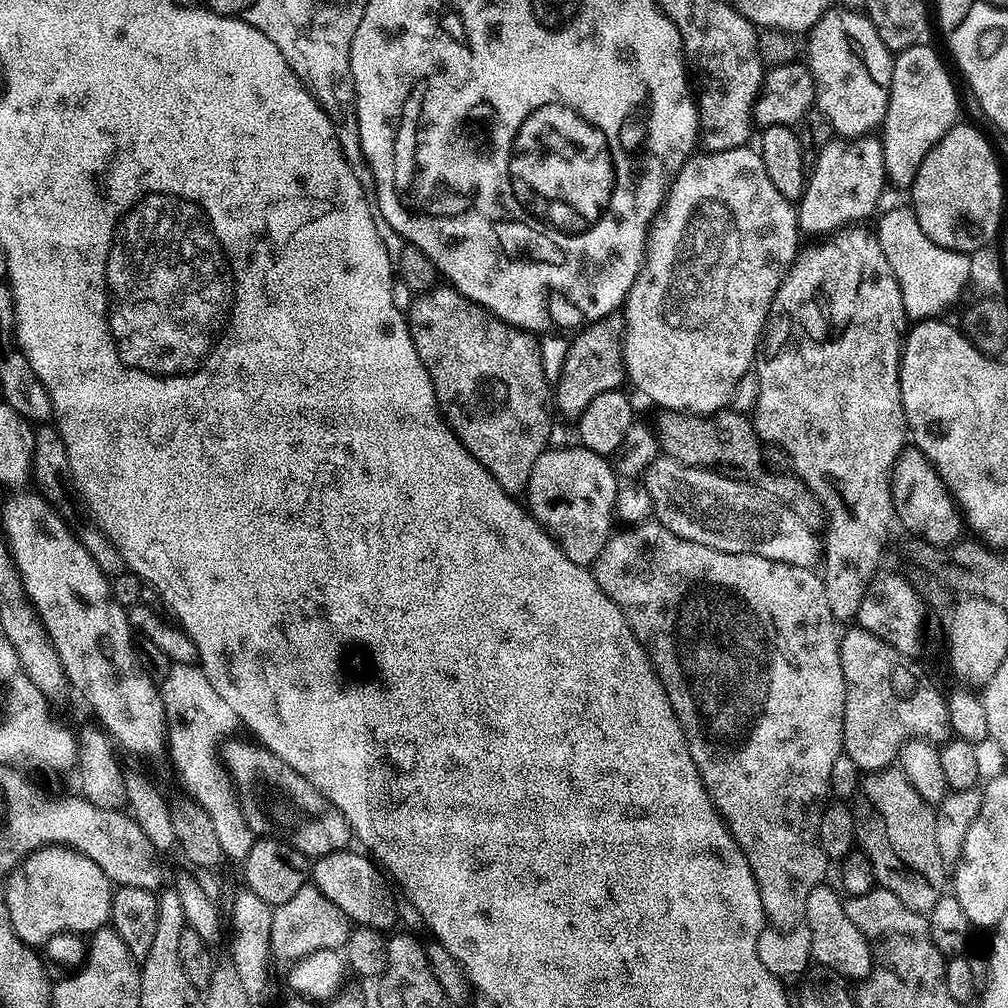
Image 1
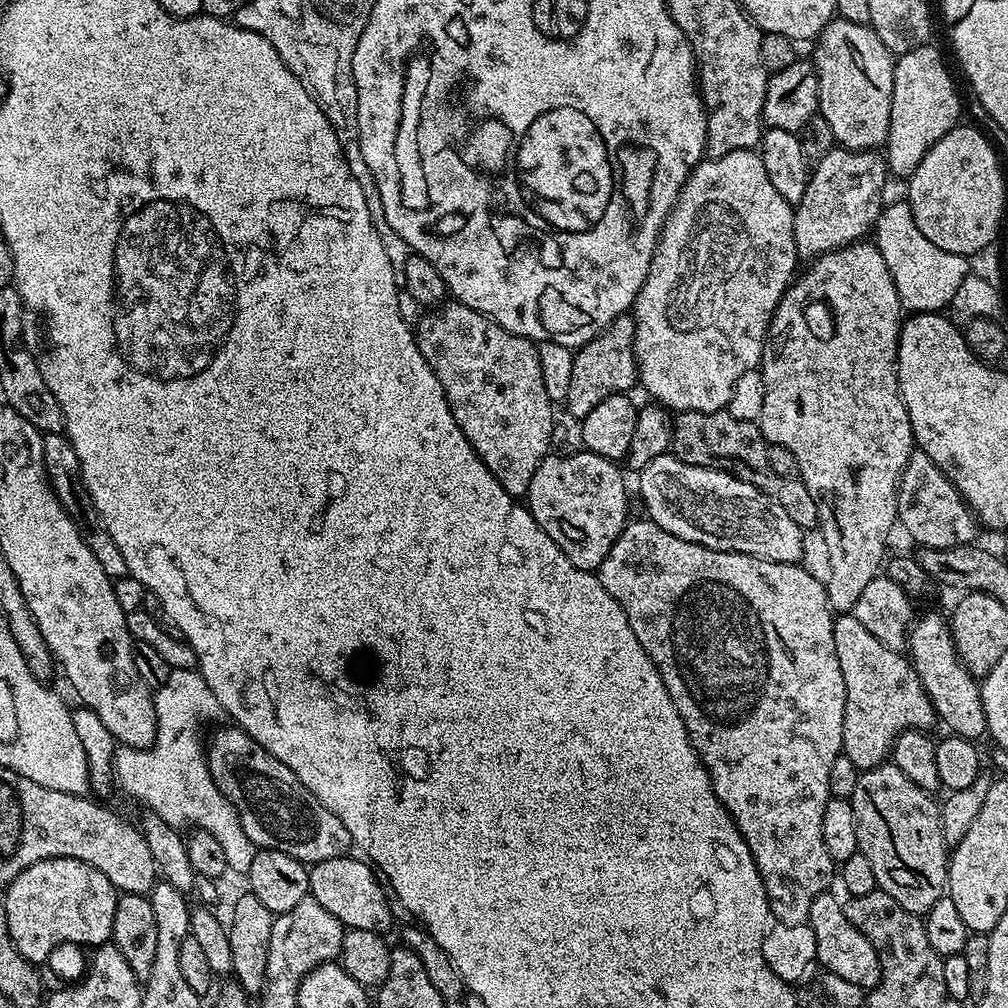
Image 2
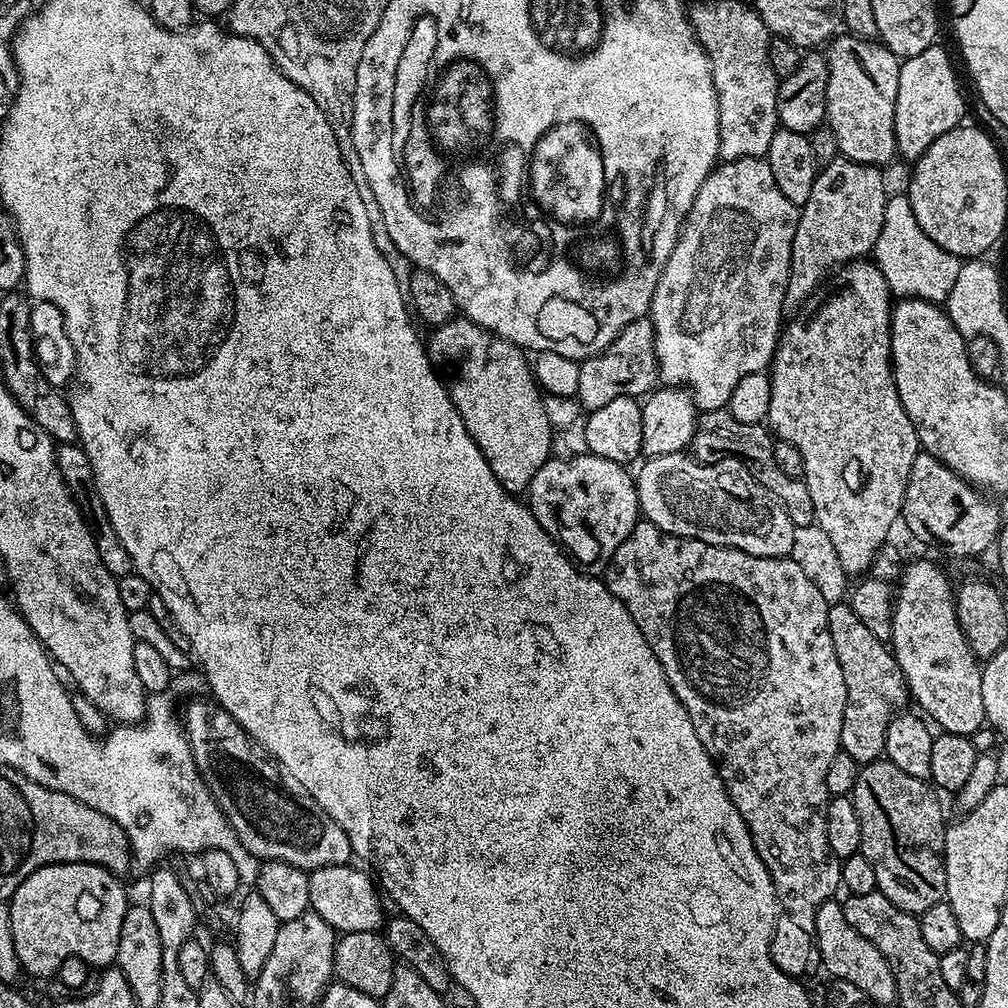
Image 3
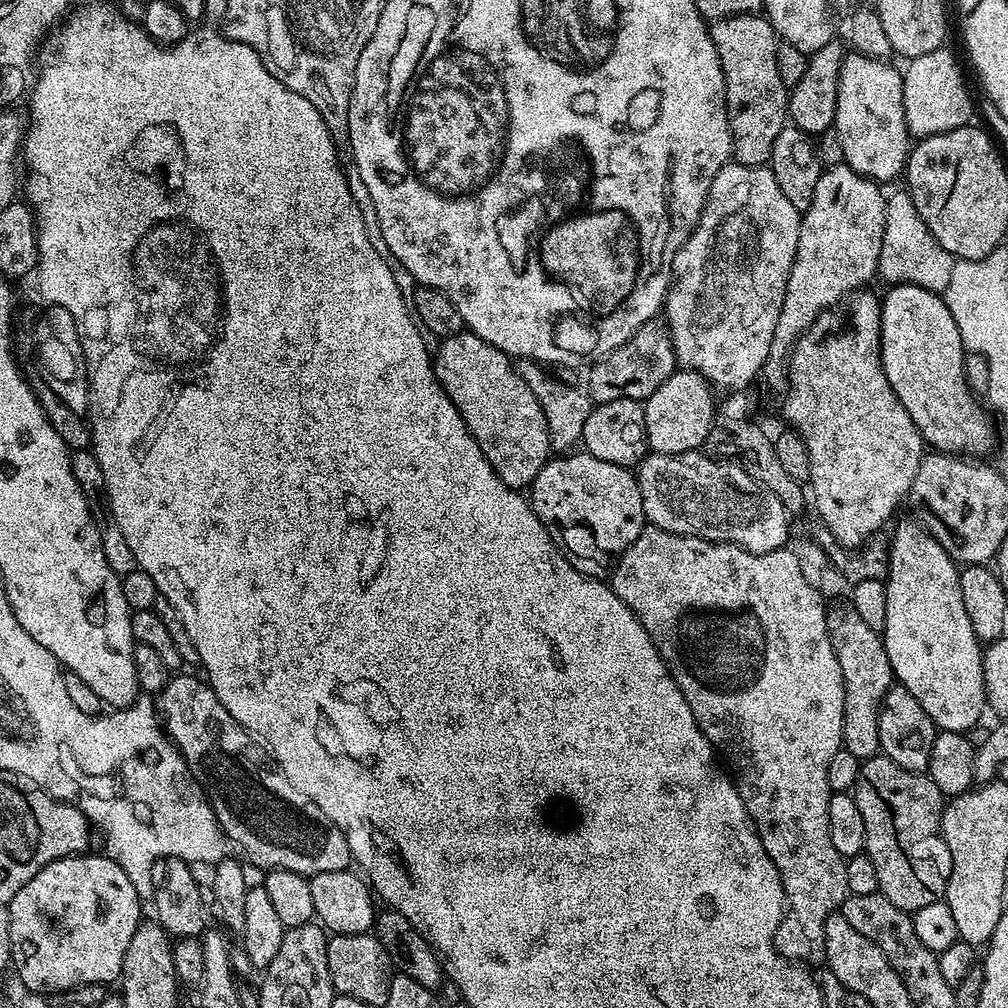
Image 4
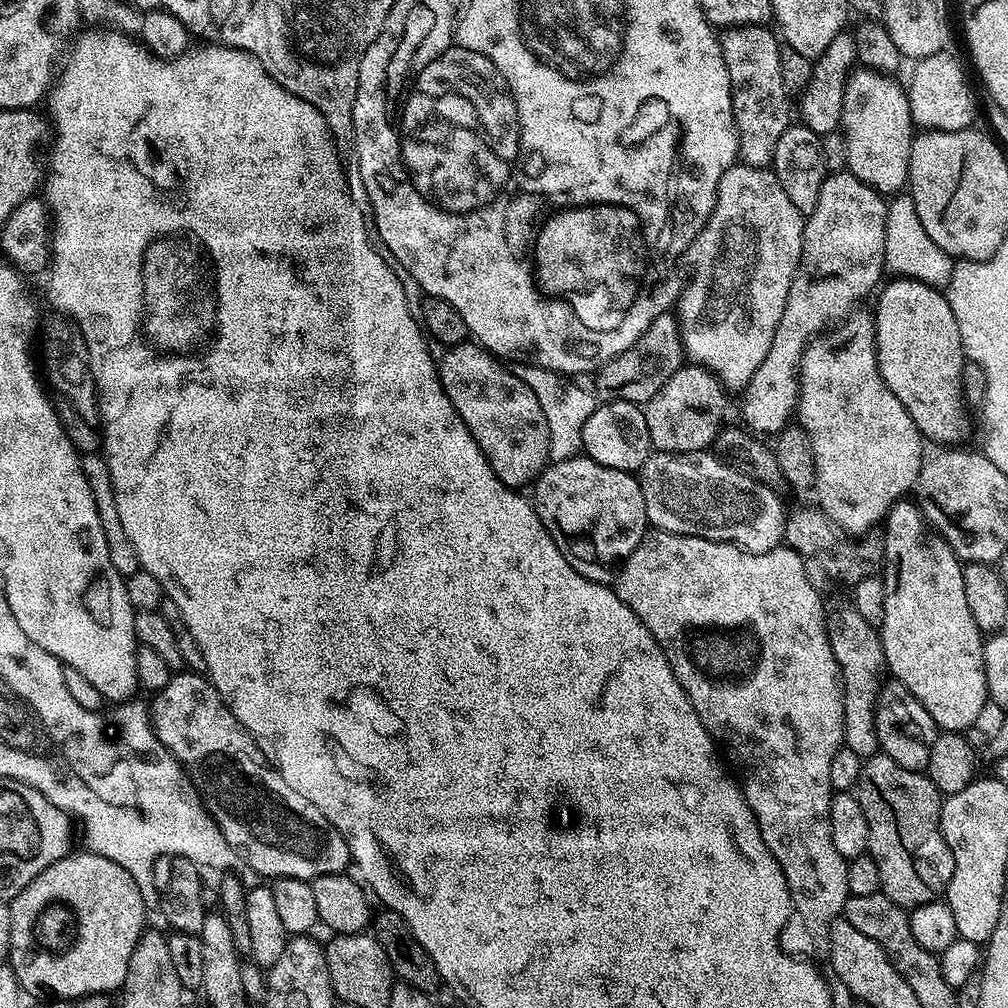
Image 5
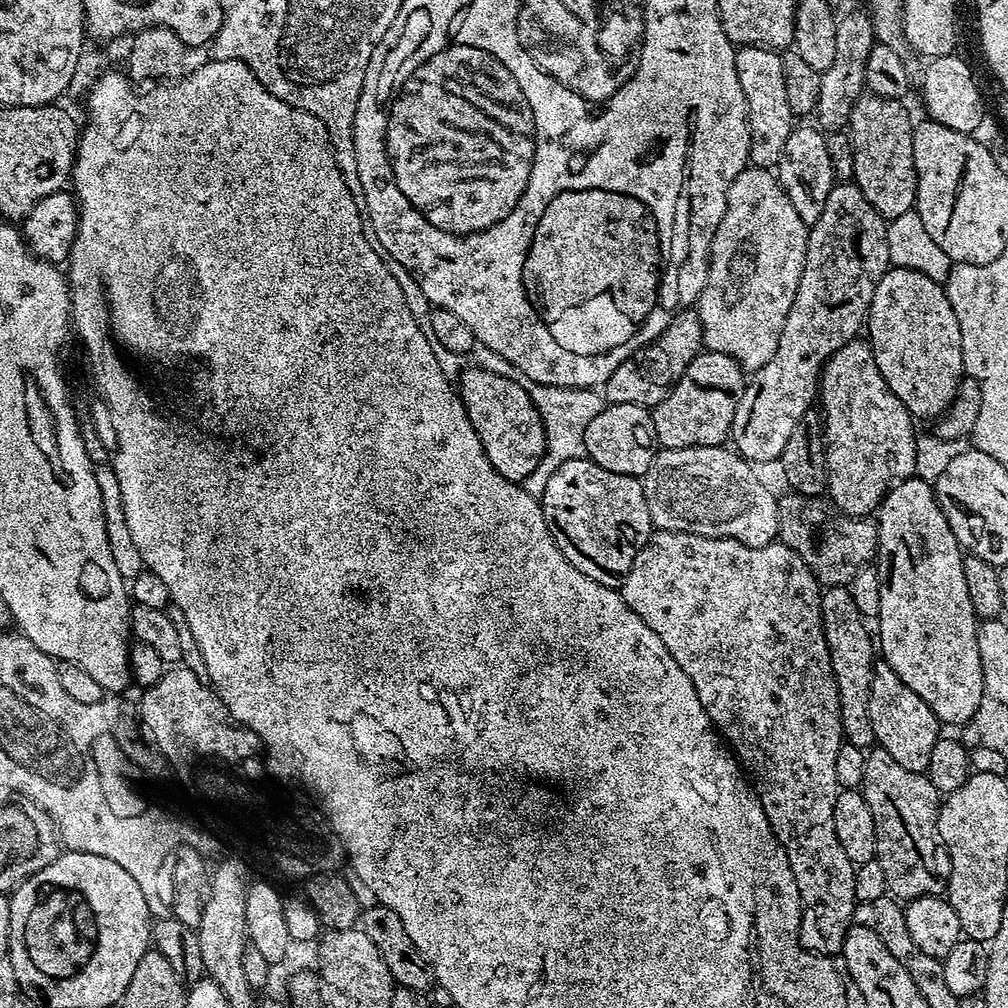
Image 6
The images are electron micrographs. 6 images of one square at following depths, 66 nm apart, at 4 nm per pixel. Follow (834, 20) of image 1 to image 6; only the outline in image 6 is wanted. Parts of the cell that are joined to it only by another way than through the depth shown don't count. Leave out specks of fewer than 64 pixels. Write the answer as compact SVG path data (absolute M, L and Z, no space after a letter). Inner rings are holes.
M865 94L854 102L854 110L848 119L847 131L854 150L854 174L852 180L862 190L866 202L878 210L885 221L898 218L898 214L913 211L916 206L916 171L914 170L914 146L912 145L913 117L908 117L905 105L899 100L887 100L881 96Z

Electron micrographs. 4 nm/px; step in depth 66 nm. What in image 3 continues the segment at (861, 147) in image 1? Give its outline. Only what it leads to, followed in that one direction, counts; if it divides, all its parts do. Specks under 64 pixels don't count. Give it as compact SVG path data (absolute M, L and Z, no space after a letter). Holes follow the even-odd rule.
M837 158L817 171L814 190L810 190L810 198L806 198L806 202L800 208L800 221L794 230L794 246L790 254L790 278L784 295L785 309L796 310L792 308L798 307L828 275L831 277L853 260L865 259L875 249L878 234L882 234L886 202L890 195L889 189L884 189L884 176L880 172L883 171L875 164L859 164L843 158Z

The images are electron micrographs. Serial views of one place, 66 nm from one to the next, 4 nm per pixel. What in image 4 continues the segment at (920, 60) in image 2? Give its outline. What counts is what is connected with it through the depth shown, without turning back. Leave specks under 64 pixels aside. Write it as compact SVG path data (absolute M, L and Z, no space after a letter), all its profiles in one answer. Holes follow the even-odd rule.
M948 46L930 50L930 54L913 56L907 64L908 69L905 67L902 72L902 102L909 137L923 138L965 127L969 123L968 115L974 112L974 104L972 108L964 76L960 73L960 64Z

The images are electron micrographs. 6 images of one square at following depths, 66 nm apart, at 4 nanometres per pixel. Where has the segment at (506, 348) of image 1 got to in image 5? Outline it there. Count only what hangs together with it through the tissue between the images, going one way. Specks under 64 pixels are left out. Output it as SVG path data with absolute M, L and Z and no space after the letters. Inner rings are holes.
M475 342L453 344L445 352L448 353L444 357L439 357L438 371L442 386L446 390L446 398L454 402L454 410L458 410L470 434L474 434L474 442L478 442L494 474L498 474L498 478L502 478L506 486L517 490L523 489L523 484L531 485L550 463L548 458L550 430L546 414L542 414L542 406L538 406L534 390L530 390L530 386L526 386L522 378L513 374L511 367L505 366L487 348L482 348Z

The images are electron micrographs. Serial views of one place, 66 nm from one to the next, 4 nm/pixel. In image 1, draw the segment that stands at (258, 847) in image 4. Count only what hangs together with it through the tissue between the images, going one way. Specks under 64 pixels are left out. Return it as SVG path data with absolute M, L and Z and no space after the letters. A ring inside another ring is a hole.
M229 739L223 745L222 759L236 788L242 814L257 837L275 834L309 858L343 852L351 845L348 843L353 843L352 827L346 822L342 810L310 786L298 770L286 766L286 762L282 762L282 758L278 758L269 748L236 739Z

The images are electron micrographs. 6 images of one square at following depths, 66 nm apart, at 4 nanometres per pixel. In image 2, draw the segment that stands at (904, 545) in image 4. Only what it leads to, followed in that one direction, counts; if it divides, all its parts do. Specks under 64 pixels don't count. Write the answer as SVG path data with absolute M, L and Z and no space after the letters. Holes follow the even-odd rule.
M928 612L925 616L917 615L908 634L906 652L926 690L926 694L931 698L932 705L936 707L937 717L942 721L942 724L944 720L945 726L948 727L947 731L973 742L979 741L979 736L983 737L988 730L986 710L982 706L982 698L980 697L980 684L977 677L971 676L964 669L964 663L958 658L956 647L952 641L949 621L945 617L943 620L936 612Z

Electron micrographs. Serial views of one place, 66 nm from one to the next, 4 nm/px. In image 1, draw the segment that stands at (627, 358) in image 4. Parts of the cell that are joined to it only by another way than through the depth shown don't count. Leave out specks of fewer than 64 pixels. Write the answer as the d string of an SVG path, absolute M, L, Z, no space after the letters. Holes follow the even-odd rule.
M623 311L611 312L593 324L585 324L568 344L561 376L554 382L554 408L559 415L561 412L566 419L576 422L598 394L617 391L623 385L620 383L625 383Z

